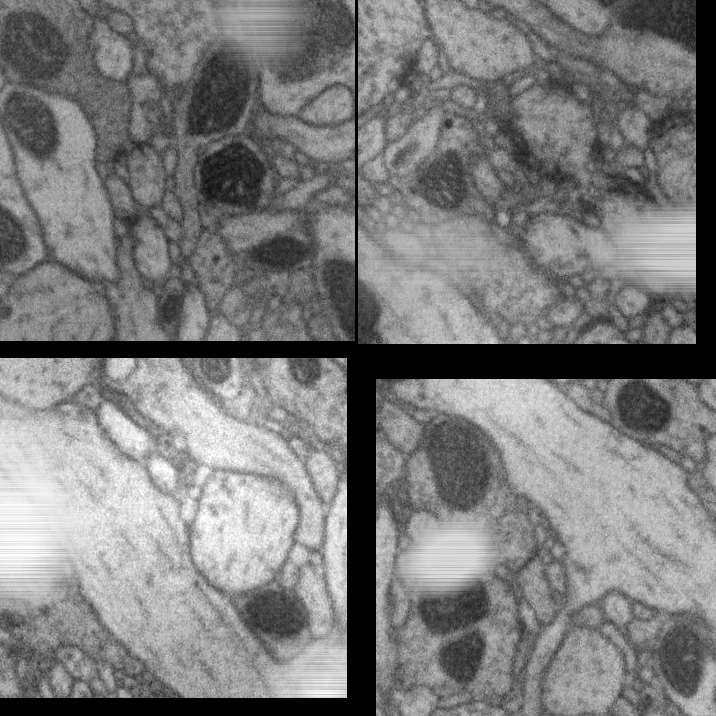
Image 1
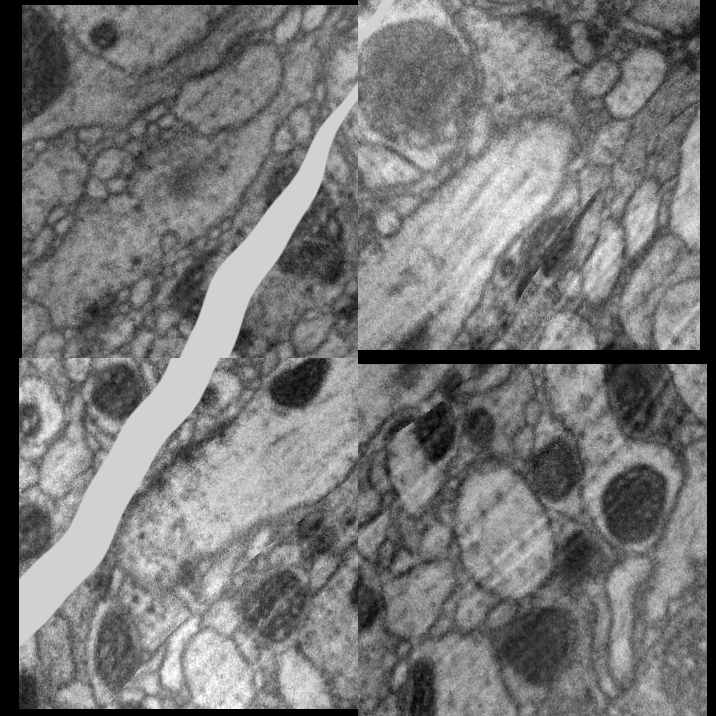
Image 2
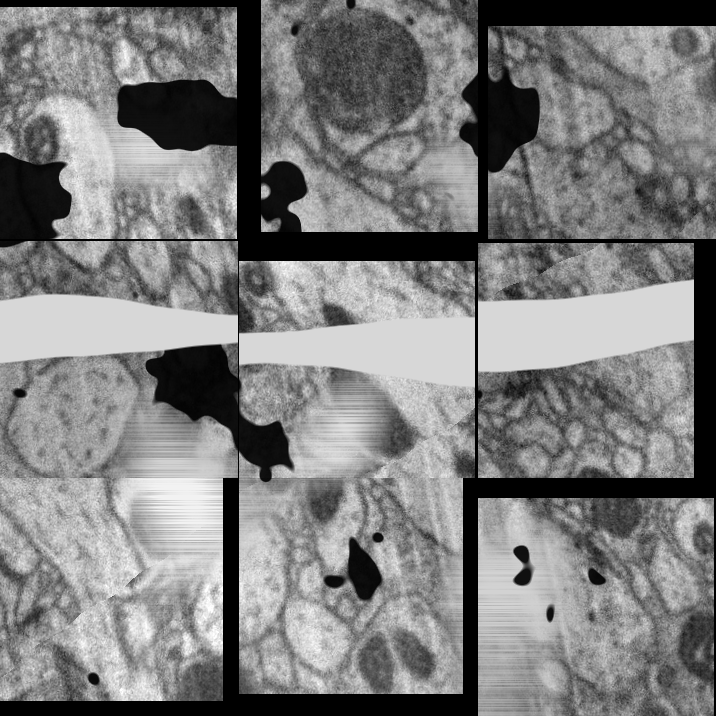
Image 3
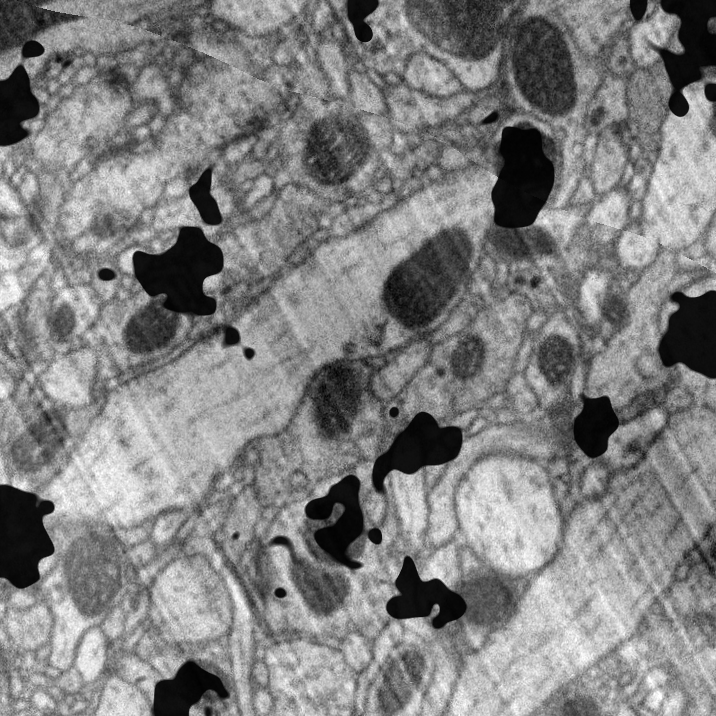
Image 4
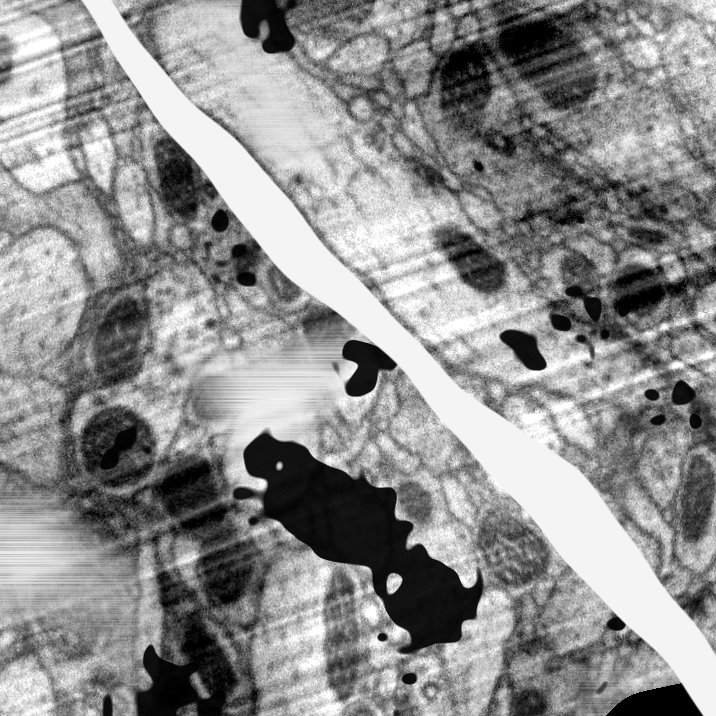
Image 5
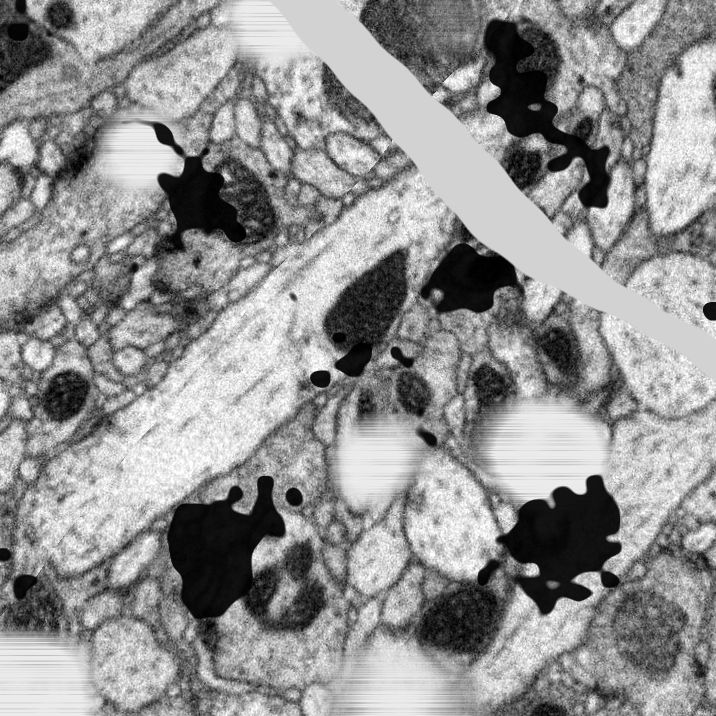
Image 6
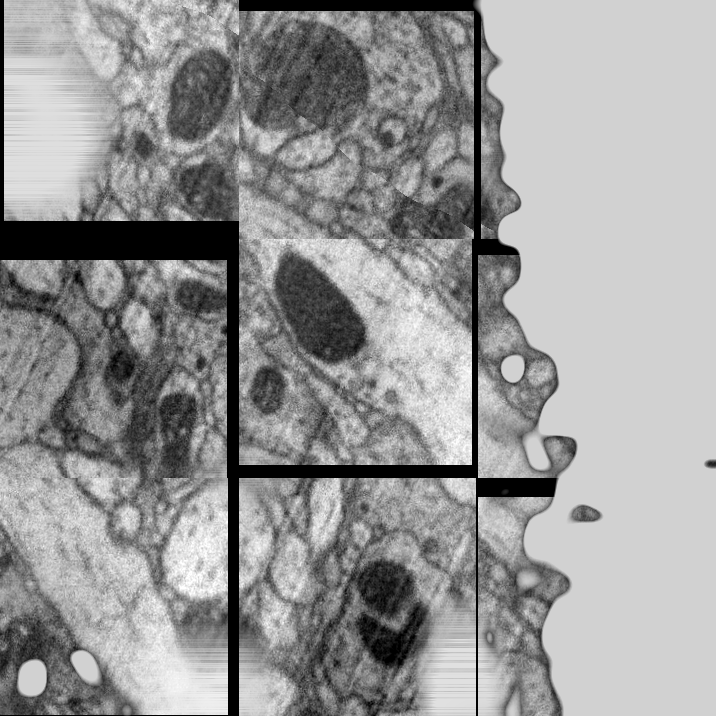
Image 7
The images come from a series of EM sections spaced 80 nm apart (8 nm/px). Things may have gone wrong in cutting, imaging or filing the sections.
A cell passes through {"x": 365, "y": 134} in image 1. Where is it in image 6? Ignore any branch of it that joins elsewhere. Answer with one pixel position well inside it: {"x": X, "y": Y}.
{"x": 277, "y": 153}

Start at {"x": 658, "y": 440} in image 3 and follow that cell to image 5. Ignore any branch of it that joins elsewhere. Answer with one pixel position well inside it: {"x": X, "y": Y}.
{"x": 700, "y": 239}

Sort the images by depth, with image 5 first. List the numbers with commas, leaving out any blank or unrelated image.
5, 2, 3, 6, 7, 4, 1

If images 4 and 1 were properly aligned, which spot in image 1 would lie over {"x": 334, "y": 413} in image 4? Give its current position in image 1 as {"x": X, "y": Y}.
{"x": 457, "y": 474}

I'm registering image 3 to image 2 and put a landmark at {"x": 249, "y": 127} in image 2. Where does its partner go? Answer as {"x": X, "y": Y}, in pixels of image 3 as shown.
{"x": 541, "y": 138}

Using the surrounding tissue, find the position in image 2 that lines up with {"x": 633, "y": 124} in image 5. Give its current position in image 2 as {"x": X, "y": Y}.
{"x": 115, "y": 230}

